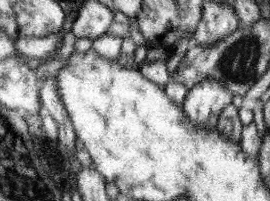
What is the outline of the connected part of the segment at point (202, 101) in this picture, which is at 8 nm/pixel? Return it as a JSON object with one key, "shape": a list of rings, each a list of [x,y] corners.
{"shape":[[[206,79],[190,90],[181,106],[198,127],[216,129],[220,115],[231,103],[233,94],[223,83]]]}

